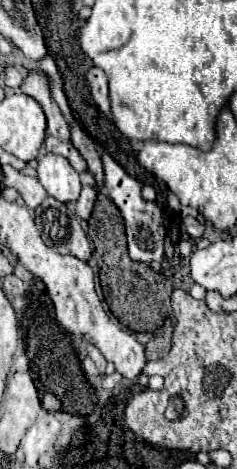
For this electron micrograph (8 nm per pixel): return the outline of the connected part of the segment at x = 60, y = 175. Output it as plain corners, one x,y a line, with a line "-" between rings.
46,152
38,158
38,180
58,202
74,202
80,196
80,178
64,156

